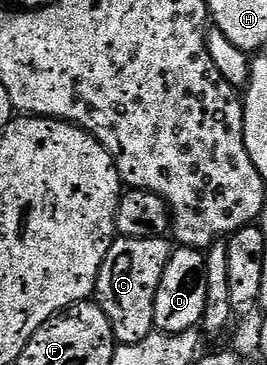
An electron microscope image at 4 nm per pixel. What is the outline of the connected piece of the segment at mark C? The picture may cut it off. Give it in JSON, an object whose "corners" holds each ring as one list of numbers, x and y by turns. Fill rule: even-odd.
{"corners":[[124,236,112,240,111,248,105,254,105,262,99,271,93,296,99,308,109,318,111,329,119,344,141,342,153,332,155,328,153,306,157,286,161,282,161,274,165,274,165,266,172,251,172,241,162,236,153,238]]}

